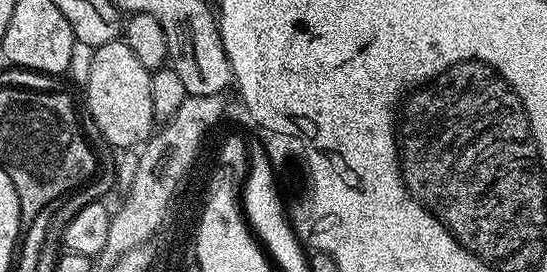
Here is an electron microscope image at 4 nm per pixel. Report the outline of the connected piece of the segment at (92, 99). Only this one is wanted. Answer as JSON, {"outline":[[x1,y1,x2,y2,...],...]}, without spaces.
{"outline":[[118,38,93,49,91,74,83,85,83,92,85,92,85,104,89,107,88,119,93,120,95,126,99,126,103,138,114,149,133,147,136,149,144,145,145,141,153,135,155,121,151,106,151,72,143,66,143,62,139,62,139,58,135,58,135,54,131,54,124,39]]}

